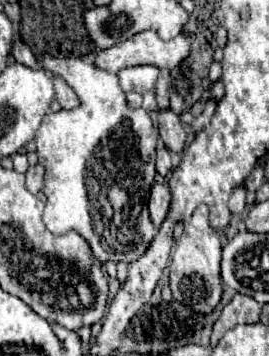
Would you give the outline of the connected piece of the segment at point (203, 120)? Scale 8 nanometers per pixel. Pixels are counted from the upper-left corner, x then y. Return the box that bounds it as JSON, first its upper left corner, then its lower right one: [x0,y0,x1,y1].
[191,99,217,131]

